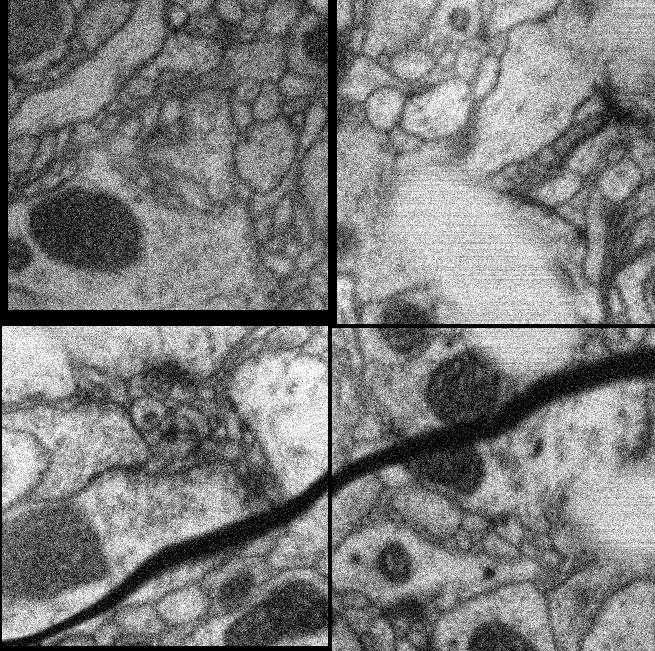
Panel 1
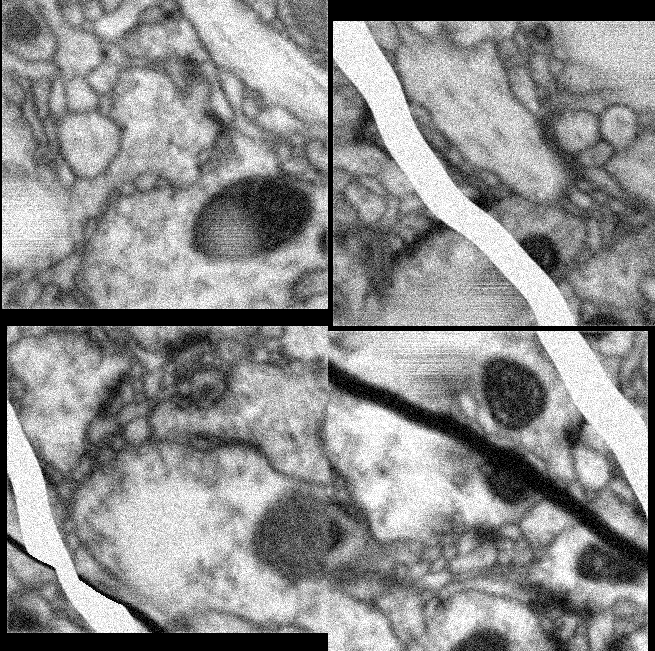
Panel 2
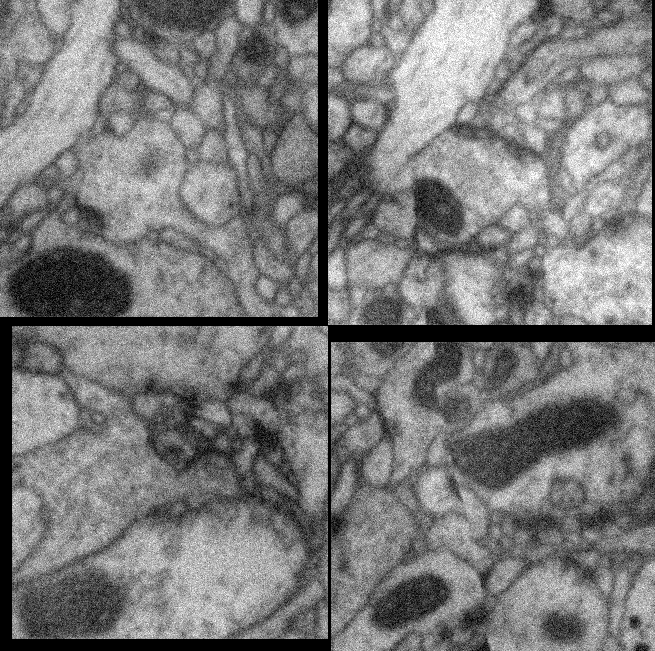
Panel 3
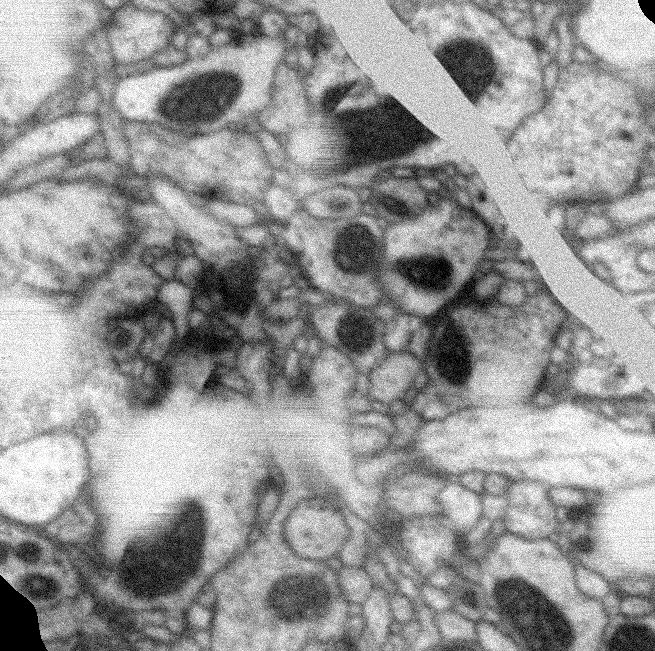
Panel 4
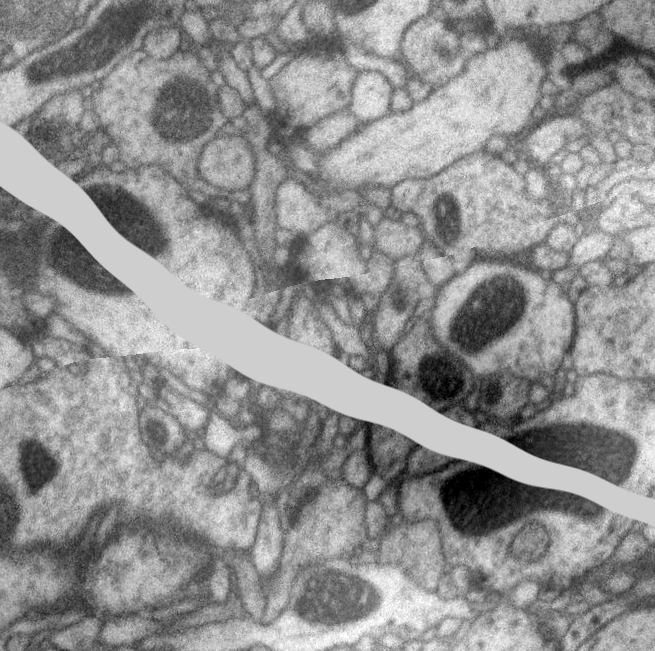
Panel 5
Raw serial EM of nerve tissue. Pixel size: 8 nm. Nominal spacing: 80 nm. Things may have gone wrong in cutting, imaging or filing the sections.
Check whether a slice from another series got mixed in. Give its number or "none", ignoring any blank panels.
none

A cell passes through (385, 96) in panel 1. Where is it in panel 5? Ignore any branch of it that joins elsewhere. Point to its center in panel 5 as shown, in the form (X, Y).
(370, 101)

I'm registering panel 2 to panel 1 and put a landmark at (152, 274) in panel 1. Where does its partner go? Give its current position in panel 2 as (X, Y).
(193, 260)

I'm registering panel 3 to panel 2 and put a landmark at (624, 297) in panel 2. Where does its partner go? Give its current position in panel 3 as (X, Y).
(360, 284)

